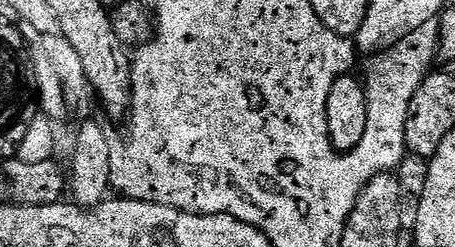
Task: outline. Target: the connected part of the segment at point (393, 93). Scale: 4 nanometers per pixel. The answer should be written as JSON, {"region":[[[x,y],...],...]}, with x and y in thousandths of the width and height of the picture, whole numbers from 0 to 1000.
{"region":[[[965,69],[925,97],[897,146],[884,150],[866,182],[835,202],[835,211],[815,223],[807,239],[811,247],[800,283],[802,324],[800,332],[796,324],[796,360],[802,381],[804,518],[796,563],[780,599],[758,619],[765,656],[774,656],[774,672],[782,672],[782,704],[791,704],[791,688],[809,688],[809,721],[800,721],[800,753],[826,709],[864,700],[892,640],[897,607],[895,478],[901,405],[908,401],[910,372],[925,348],[927,324],[941,308],[956,255],[963,162]]]}

